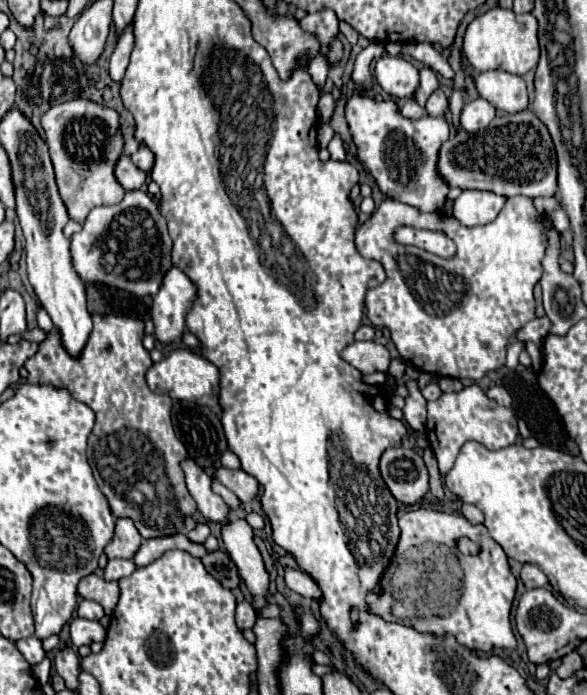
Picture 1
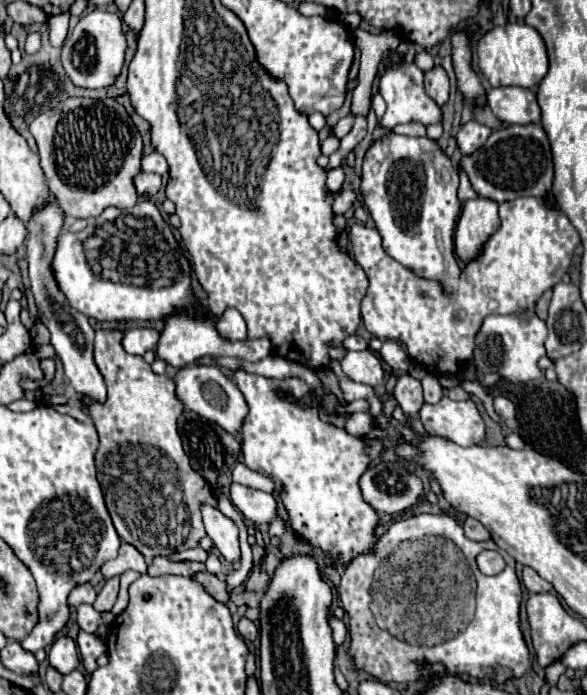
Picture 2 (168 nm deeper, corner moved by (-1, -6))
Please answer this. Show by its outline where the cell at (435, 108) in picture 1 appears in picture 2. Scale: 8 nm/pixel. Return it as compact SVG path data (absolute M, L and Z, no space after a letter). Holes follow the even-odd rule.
M434 66L432 70L424 72L424 88L426 88L426 94L432 100L436 100L436 104L444 106L444 102L448 100L448 90L450 90L446 70L442 66Z

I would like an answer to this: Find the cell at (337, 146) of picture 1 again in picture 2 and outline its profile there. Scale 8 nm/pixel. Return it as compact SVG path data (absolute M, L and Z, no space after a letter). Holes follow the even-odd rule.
M344 168L330 170L328 178L326 178L326 192L328 194L338 194L340 188L342 188L342 182L344 182Z

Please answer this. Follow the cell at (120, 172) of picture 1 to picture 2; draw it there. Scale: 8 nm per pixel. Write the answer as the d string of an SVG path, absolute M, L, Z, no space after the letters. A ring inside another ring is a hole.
M140 172L134 178L134 186L136 186L136 190L138 190L140 196L154 196L162 188L162 176L148 174L148 172Z

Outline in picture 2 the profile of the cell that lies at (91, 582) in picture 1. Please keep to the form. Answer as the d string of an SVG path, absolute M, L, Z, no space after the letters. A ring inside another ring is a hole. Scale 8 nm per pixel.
M80 584L76 586L70 596L68 596L68 604L70 606L80 606L80 604L94 604L96 600L96 590L92 588L92 584Z

